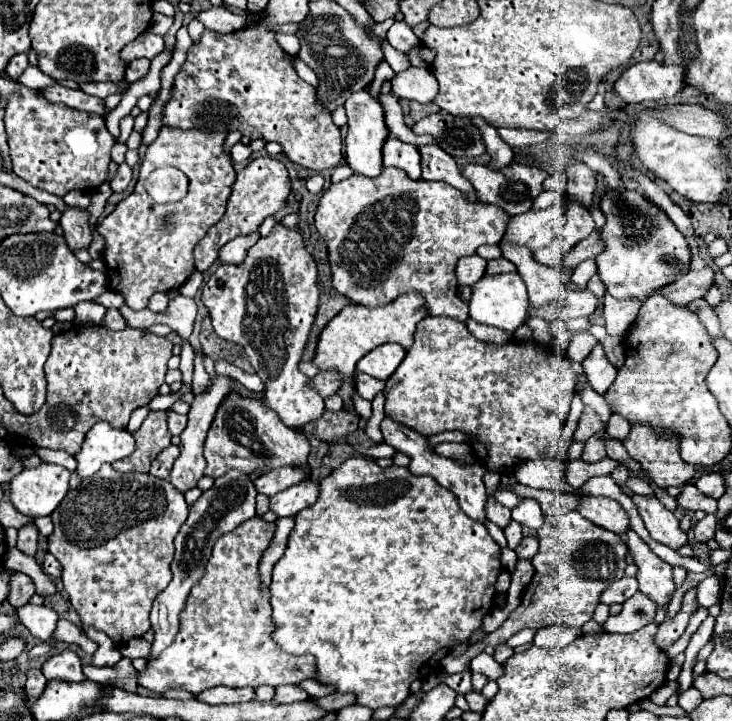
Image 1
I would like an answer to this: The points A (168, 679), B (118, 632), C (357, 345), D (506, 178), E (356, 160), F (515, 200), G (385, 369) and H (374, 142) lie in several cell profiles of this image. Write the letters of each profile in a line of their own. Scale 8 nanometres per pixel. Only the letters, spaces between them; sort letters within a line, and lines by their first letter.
A
B
C
D F
E H
G

